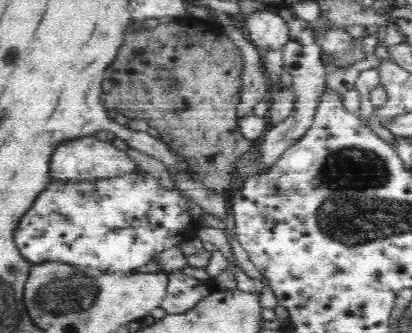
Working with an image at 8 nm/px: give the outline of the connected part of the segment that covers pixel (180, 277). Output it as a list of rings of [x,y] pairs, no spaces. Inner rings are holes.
[[[180,270],[167,273],[168,293],[162,307],[167,314],[180,315],[194,309],[215,289],[213,282],[196,279]]]

